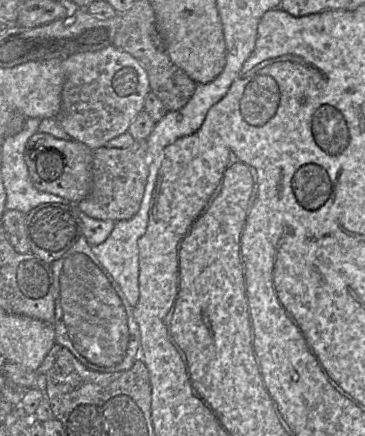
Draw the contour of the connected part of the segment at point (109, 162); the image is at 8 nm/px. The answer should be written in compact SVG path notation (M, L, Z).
M146 140L134 141L128 148L95 149L92 153L91 189L85 198L74 203L80 212L98 220L130 219L139 210L148 178L146 152Z

